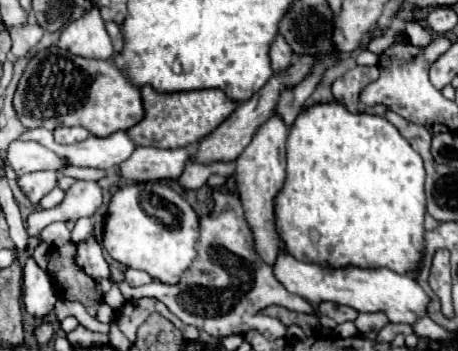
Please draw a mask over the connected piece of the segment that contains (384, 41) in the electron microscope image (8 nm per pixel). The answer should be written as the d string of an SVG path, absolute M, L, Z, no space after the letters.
M389 27L383 35L379 35L379 37L375 37L375 39L371 39L371 43L369 43L369 51L371 53L383 53L391 43L393 43L393 39L397 37L397 27Z

